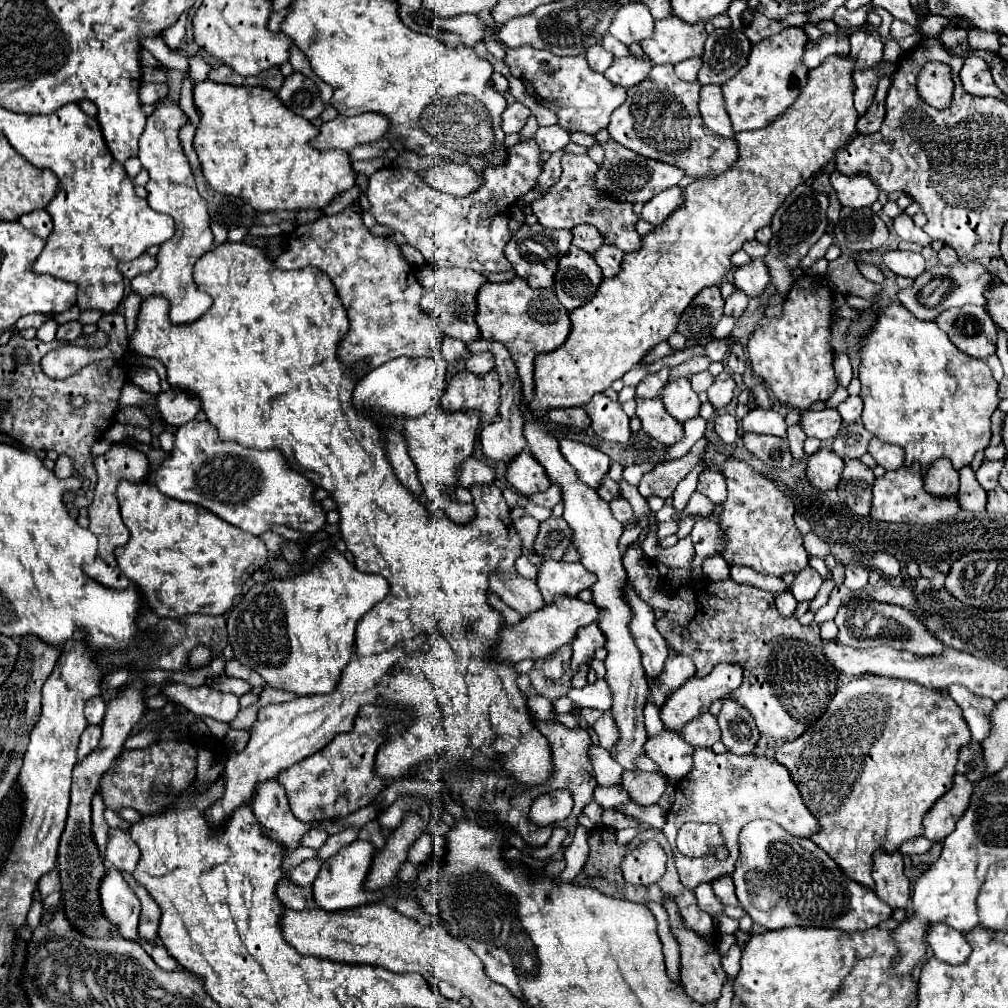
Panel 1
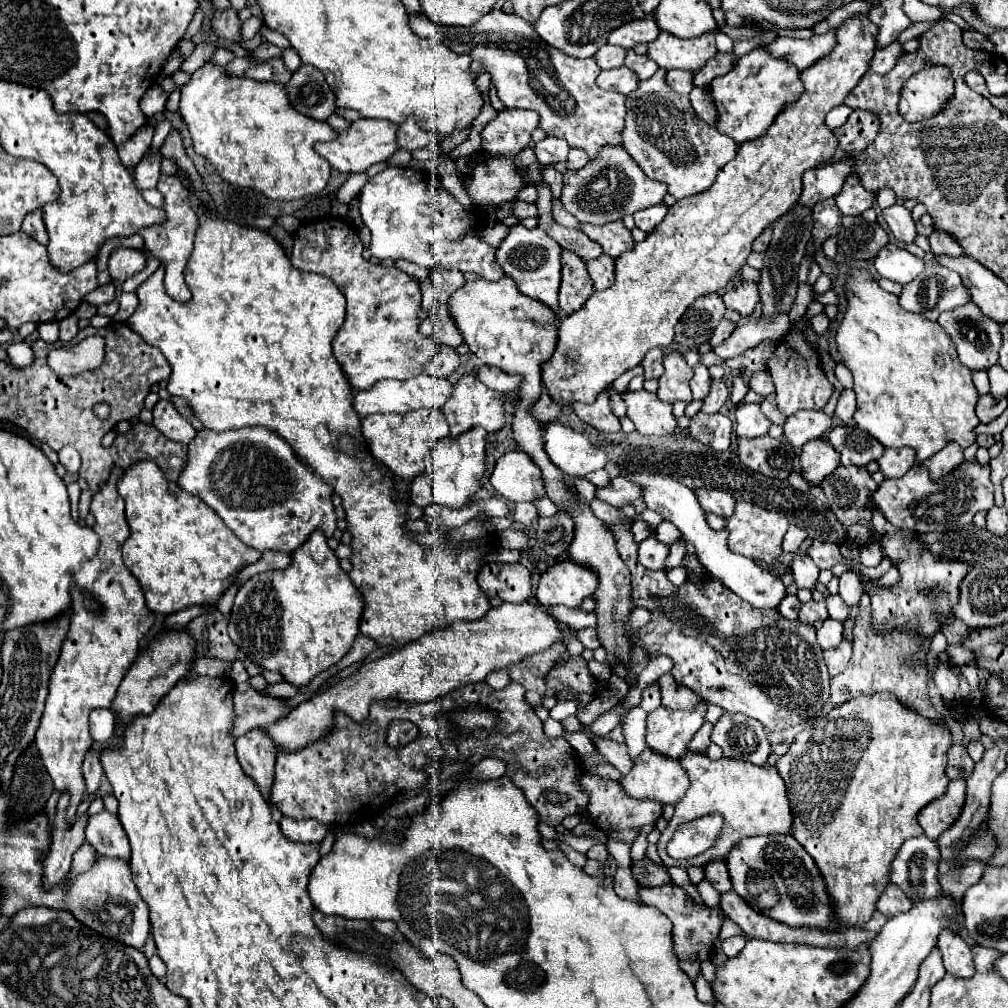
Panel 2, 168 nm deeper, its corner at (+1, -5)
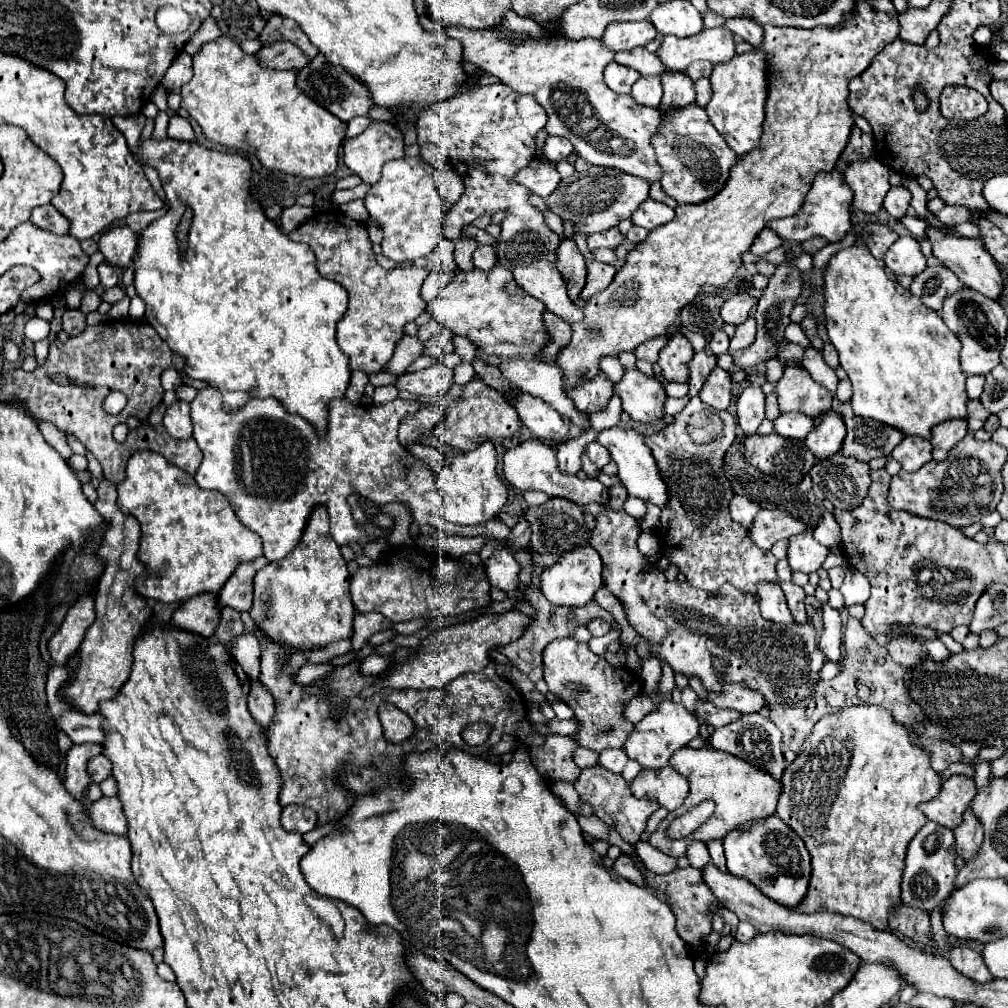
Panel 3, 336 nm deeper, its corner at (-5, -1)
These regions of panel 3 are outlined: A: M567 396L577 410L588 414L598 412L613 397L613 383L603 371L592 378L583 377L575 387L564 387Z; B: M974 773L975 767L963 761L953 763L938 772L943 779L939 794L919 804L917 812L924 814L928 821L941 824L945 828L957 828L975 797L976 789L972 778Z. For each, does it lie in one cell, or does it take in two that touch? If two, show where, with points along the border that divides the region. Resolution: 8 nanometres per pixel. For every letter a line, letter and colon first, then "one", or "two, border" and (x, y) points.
A: one
B: two, border (971, 777), (963, 773), (956, 773), (943, 780)

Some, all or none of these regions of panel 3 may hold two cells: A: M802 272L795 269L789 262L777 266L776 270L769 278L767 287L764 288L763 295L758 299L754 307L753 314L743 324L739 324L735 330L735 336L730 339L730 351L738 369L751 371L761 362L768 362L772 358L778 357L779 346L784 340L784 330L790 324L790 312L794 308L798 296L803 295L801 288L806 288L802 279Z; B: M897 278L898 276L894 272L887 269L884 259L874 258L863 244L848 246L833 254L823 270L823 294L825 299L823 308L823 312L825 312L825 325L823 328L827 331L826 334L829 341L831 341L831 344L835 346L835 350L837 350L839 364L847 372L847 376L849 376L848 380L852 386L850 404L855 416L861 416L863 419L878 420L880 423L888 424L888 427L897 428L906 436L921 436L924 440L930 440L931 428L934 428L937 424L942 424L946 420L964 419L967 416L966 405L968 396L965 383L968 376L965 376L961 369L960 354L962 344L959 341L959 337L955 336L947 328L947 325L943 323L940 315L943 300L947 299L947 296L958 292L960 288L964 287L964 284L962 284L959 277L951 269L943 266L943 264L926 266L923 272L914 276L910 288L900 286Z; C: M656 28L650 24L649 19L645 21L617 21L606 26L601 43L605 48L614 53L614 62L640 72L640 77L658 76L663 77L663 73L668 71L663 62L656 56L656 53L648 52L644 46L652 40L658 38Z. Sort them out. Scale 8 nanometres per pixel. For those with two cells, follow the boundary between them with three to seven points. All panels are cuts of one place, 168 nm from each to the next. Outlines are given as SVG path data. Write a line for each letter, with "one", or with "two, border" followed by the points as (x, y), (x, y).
A: two, border (753, 314), (755, 319), (754, 339), (746, 347), (730, 351)
B: two, border (908, 289), (926, 305), (939, 313)
C: two, border (643, 47), (632, 47), (628, 50), (614, 53)

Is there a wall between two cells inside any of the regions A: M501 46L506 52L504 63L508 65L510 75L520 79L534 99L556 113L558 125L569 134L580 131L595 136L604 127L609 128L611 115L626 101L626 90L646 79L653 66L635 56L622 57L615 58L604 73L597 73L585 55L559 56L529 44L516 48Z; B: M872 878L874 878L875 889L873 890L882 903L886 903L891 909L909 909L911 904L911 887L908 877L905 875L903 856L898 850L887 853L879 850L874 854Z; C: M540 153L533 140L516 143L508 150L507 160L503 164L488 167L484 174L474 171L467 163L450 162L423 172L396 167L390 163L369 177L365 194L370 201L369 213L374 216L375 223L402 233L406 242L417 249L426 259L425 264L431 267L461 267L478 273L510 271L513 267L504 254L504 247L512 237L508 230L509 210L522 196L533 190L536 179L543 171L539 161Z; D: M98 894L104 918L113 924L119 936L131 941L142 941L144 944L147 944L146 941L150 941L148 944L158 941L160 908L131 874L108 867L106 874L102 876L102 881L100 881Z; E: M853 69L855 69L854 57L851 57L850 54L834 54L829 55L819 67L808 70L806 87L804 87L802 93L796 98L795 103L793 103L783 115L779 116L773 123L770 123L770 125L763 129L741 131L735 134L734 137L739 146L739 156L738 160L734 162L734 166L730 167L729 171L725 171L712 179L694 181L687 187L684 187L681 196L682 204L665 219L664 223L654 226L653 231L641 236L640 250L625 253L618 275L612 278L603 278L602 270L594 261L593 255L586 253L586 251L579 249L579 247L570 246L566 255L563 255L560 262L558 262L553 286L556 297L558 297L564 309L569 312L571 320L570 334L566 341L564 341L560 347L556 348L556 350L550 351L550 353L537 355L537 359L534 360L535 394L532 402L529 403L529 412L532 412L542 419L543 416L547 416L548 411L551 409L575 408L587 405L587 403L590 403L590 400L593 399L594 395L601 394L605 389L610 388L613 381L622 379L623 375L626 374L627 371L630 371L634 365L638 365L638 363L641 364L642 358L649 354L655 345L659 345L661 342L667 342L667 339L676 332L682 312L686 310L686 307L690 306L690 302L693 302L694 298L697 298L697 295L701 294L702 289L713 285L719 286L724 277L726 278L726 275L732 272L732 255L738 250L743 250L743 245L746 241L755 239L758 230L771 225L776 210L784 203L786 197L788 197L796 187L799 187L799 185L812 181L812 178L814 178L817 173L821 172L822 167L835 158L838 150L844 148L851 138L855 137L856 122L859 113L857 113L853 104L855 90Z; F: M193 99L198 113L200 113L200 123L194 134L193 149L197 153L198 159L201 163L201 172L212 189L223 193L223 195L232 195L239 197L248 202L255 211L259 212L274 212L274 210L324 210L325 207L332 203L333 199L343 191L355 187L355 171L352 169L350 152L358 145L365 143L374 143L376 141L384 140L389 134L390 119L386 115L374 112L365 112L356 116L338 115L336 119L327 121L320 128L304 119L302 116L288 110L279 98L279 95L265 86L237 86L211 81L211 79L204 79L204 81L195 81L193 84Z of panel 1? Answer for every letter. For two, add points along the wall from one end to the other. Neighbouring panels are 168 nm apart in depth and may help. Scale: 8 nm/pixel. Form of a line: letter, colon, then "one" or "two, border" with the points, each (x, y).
A: two, border (603, 73), (612, 83), (626, 89)
B: one
C: two, border (484, 173), (483, 184), (464, 196), (455, 196), (443, 192), (433, 187), (419, 174)
D: two, border (122, 871), (121, 875), (139, 900), (138, 938), (140, 940)
E: two, border (602, 277), (593, 296), (587, 302), (569, 312)
F: two, border (319, 128), (316, 135), (309, 142), (312, 146), (318, 149), (345, 150), (348, 154)

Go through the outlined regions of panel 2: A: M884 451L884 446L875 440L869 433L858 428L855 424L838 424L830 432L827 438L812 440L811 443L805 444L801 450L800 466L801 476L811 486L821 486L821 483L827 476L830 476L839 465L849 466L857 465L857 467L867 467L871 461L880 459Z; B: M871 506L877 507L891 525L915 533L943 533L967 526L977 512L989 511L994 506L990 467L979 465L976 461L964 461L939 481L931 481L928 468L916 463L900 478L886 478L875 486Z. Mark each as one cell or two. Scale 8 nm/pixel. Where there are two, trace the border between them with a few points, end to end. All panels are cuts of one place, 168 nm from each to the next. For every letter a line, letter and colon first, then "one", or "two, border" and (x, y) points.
A: two, border (827, 438), (832, 448), (839, 455), (840, 464)
B: one

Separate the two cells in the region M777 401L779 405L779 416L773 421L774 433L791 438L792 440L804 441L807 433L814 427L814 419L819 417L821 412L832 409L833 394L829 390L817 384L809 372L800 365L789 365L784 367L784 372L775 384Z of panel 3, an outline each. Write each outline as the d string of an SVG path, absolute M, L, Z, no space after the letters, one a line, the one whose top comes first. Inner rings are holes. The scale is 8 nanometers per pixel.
M800 365L784 367L775 384L780 413L800 412L817 419L821 412L832 409L833 394L817 384L809 372Z
M800 412L779 413L772 421L774 433L792 440L804 441L807 433L814 427L814 419Z

